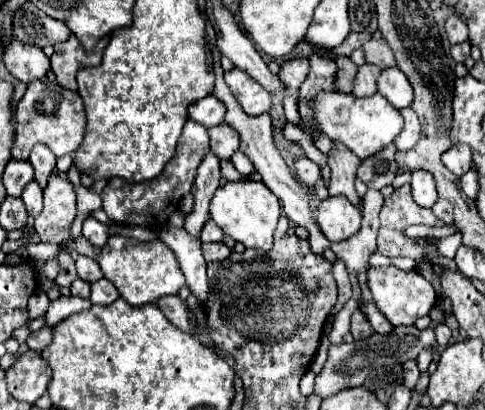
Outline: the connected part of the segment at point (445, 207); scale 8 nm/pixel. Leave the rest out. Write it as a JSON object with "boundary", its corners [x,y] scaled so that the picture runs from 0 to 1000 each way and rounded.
{"boundary":[[[903,483],[903,493],[891,502],[891,512],[895,512],[895,522],[915,541],[915,546],[932,546],[932,537],[936,537],[936,522],[932,522],[932,498],[924,493],[924,488],[911,488],[911,483]]]}

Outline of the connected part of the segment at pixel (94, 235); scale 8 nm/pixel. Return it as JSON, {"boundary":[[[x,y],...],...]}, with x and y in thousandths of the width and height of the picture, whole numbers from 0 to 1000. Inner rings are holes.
{"boundary":[[[181,527],[173,537],[173,561],[169,561],[169,576],[190,595],[190,600],[202,600],[210,605],[223,585],[223,556],[214,546],[206,546],[198,532]]]}

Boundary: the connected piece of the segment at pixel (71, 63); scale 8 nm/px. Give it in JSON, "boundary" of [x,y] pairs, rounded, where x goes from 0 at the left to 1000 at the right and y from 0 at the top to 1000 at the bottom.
{"boundary":[[[144,88],[136,102],[115,107],[103,146],[107,146],[107,176],[115,180],[120,205],[140,220],[157,220],[157,176],[169,166],[202,161],[219,112],[223,112],[223,98],[210,93],[194,112],[194,122],[173,127],[173,117],[169,117],[169,107],[161,107],[157,88]]]}

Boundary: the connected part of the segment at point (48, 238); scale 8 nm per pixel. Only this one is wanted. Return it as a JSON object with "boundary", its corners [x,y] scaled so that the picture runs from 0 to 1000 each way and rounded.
{"boundary":[[[107,424],[91,463],[91,512],[70,537],[87,590],[128,595],[144,585],[144,551],[157,532],[157,463],[128,424]]]}

